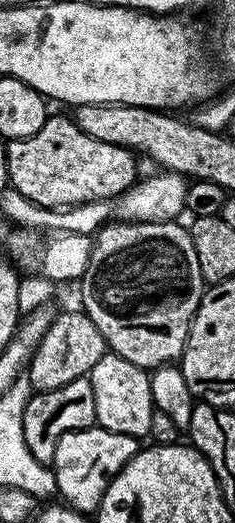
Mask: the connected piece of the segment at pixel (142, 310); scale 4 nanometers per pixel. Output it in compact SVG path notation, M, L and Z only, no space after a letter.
M177 221L106 222L96 232L86 273L79 280L80 306L95 321L95 329L103 333L108 350L146 369L173 365L180 360L189 336L189 323L199 309L201 294L207 286L199 273L199 257L195 257L189 227L179 224Z

